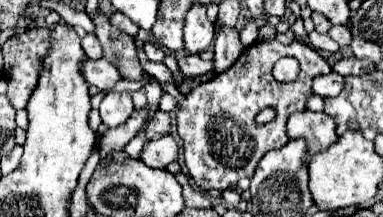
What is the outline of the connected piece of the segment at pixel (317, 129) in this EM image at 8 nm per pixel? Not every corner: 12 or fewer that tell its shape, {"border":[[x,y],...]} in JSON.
{"border":[[296,112],[288,138],[306,140],[304,164],[338,142],[334,120],[324,112]]}

